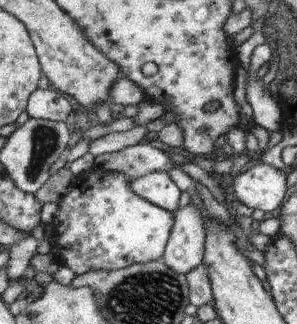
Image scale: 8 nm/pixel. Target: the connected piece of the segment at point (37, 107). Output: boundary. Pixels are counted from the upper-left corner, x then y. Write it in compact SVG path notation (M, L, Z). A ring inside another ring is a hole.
M36 89L27 98L25 111L30 119L46 119L47 121L64 121L70 114L68 100L56 90Z

